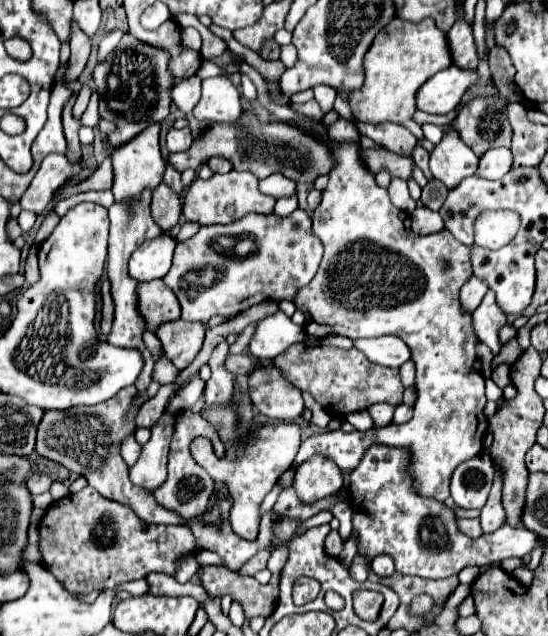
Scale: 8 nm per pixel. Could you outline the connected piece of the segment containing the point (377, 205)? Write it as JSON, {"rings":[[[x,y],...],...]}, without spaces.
{"rings":[[[330,140],[334,166],[330,170],[330,182],[322,192],[322,204],[312,214],[314,234],[324,244],[324,258],[312,282],[294,298],[296,308],[304,310],[312,334],[340,334],[348,338],[376,338],[382,334],[400,336],[410,352],[412,362],[416,364],[416,404],[414,416],[410,422],[400,426],[386,426],[376,432],[322,432],[302,442],[296,466],[306,462],[312,456],[322,454],[324,458],[336,462],[342,470],[354,470],[364,454],[364,450],[378,442],[388,446],[406,446],[414,452],[412,456],[412,472],[416,476],[416,488],[422,496],[436,498],[444,502],[450,496],[450,478],[458,464],[478,456],[482,452],[482,436],[488,430],[488,420],[484,416],[484,376],[474,370],[474,362],[478,360],[476,346],[480,340],[474,334],[472,312],[464,312],[460,308],[459,288],[463,281],[473,274],[470,262],[470,250],[454,240],[448,230],[440,230],[430,236],[420,236],[410,228],[410,214],[400,212],[388,198],[388,190],[374,182],[374,174],[364,166],[364,158],[360,156],[360,144],[338,144]]]}

